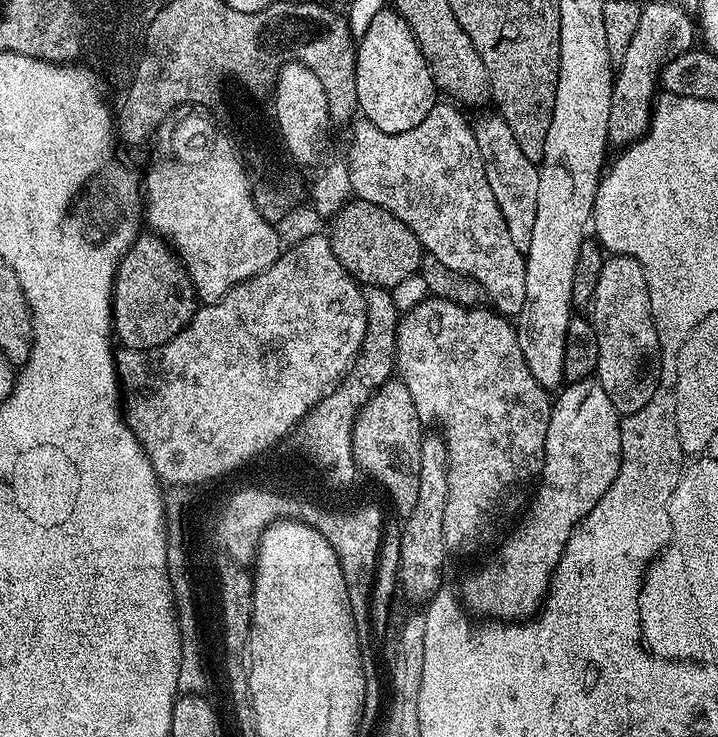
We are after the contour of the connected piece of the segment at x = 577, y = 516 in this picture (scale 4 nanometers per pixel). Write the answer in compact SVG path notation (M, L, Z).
M589 378L582 382L574 382L561 387L558 395L552 405L550 426L546 430L544 464L540 467L538 477L540 489L537 490L536 497L533 500L531 497L530 507L519 517L518 523L507 533L506 539L499 545L499 547L501 546L500 564L488 564L464 580L463 603L477 617L480 615L480 618L495 618L501 622L519 622L535 616L540 611L544 597L548 595L548 583L552 580L552 572L558 566L558 562L566 550L570 534L576 529L576 524L582 522L582 518L586 518L586 514L590 514L590 510L594 510L594 506L598 506L598 498L602 498L602 494L606 494L606 490L610 490L620 469L620 459L622 458L620 421L622 417L619 412L614 410L614 402L610 402L610 394L606 394L606 390L602 390L600 381Z

